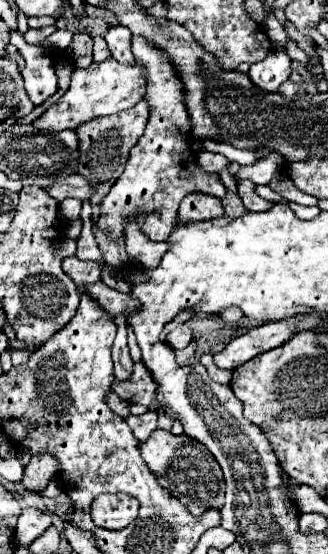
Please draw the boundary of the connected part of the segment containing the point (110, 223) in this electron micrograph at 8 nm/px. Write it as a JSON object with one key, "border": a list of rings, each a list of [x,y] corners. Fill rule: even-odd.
{"border":[[[133,36],[131,50],[135,54],[135,60],[145,66],[147,78],[145,100],[149,102],[149,122],[137,146],[133,146],[123,174],[117,178],[117,182],[101,202],[99,228],[107,230],[111,238],[117,238],[123,234],[125,218],[131,216],[139,222],[139,228],[151,240],[163,242],[167,240],[173,222],[177,220],[179,202],[187,194],[205,192],[217,198],[225,198],[227,188],[219,174],[203,172],[195,160],[195,154],[191,150],[191,122],[185,106],[183,84],[171,62],[167,60],[167,54],[149,46],[145,38],[139,36]],[[149,214],[155,214],[159,218],[159,224],[145,224]]]}

